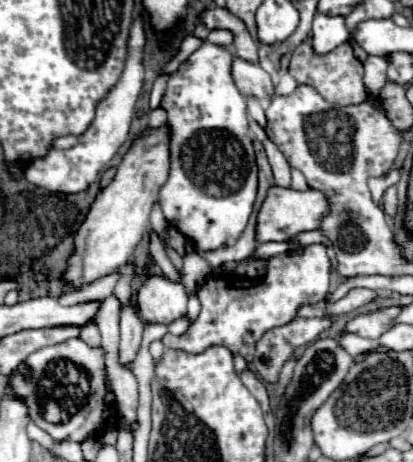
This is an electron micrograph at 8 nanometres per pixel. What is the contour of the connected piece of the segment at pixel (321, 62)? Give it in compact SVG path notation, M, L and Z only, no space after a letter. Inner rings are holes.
M303 41L291 57L289 73L297 79L297 83L315 87L319 91L319 95L331 103L355 105L355 103L367 101L367 93L363 87L363 63L355 59L349 43L339 45L337 49L333 49L331 53L327 53L323 57L315 57L315 53L311 53L309 41Z

